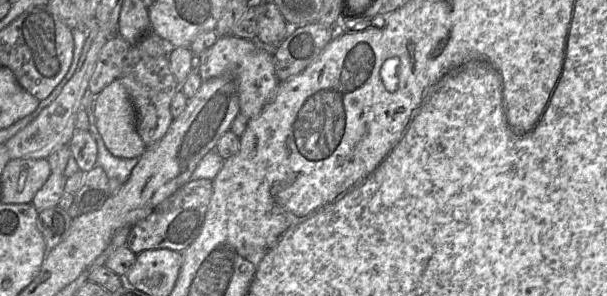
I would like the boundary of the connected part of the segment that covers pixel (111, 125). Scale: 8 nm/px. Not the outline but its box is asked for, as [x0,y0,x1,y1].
[94,80,146,158]

